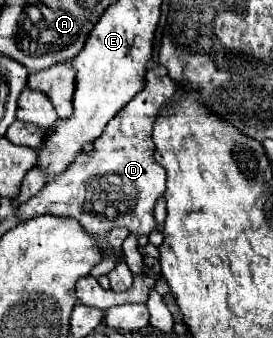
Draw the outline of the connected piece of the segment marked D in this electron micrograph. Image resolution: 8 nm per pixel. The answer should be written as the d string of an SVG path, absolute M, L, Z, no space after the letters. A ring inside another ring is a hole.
M162 65L148 69L146 89L142 93L138 93L138 97L134 97L134 101L130 101L130 105L126 105L126 109L122 109L122 113L116 113L116 117L106 125L106 129L98 137L98 141L94 141L94 151L92 153L82 151L76 157L74 165L70 165L70 169L66 169L66 173L62 173L62 177L58 177L58 181L48 181L36 197L22 203L16 211L16 217L20 221L36 217L36 215L74 217L90 235L96 235L96 237L104 237L110 229L116 229L116 227L126 227L136 237L152 233L156 227L152 211L154 211L156 201L166 191L166 173L162 173L162 169L158 169L158 165L154 165L152 125L154 125L162 105L172 99L174 91L176 91L176 83L174 83L174 79L170 79L168 71Z

